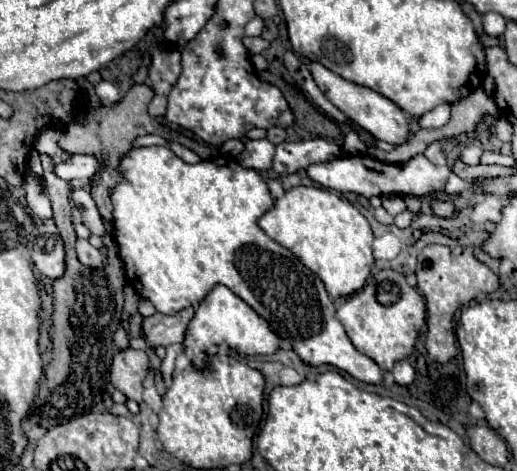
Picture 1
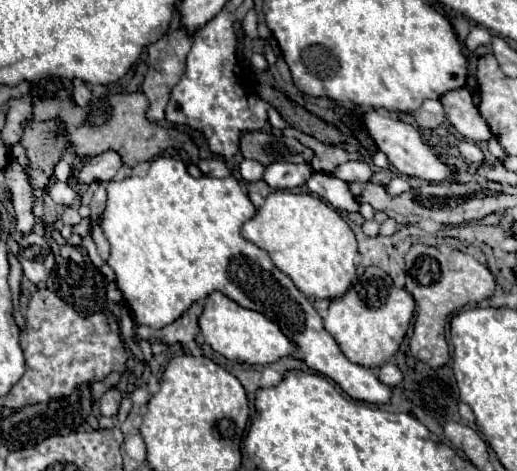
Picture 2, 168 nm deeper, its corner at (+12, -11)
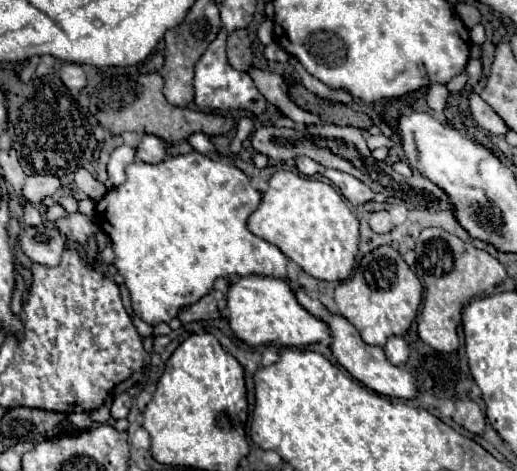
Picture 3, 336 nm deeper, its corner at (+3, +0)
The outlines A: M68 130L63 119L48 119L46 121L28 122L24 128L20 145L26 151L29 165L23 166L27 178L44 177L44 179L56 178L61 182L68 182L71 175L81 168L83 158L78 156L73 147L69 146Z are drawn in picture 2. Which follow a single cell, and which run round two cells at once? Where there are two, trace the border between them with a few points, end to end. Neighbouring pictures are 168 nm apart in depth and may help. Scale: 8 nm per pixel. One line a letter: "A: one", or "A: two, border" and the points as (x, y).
A: two, border (69, 146), (57, 161), (53, 169), (53, 176)

